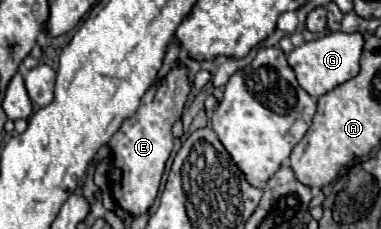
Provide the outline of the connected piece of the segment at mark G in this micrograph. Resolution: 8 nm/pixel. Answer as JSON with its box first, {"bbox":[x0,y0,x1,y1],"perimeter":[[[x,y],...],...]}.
{"bbox":[287,33,363,97],"perimeter":[[[329,33],[321,39],[307,41],[301,47],[295,47],[287,61],[289,67],[295,71],[299,85],[311,95],[311,97],[321,97],[333,87],[353,79],[359,73],[359,57],[363,51],[363,35],[361,33]]]}

